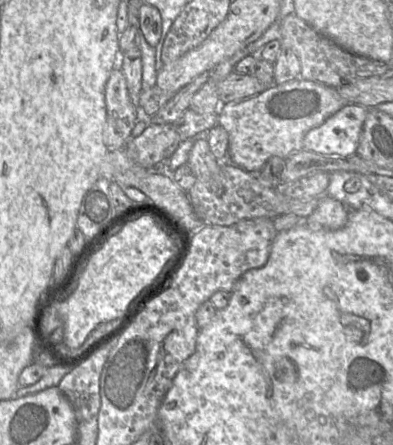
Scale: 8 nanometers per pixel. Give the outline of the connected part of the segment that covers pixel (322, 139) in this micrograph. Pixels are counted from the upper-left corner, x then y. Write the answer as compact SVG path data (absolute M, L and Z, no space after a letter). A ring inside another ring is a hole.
M348 103L321 125L309 130L303 141L304 150L324 155L357 154L367 108Z

